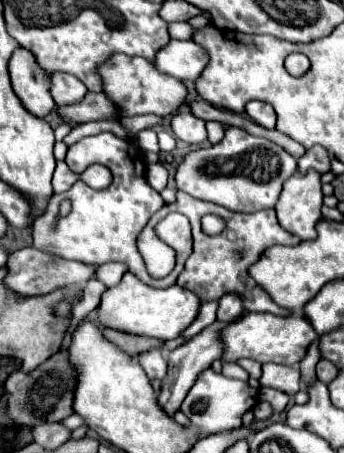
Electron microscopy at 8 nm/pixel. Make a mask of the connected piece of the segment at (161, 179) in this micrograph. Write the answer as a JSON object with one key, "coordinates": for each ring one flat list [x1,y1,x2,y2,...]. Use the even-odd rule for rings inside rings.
{"coordinates":[[161,163,147,165,147,181,149,181,149,185,151,185,155,191,165,189,165,185,167,185,167,169,165,169]]}

